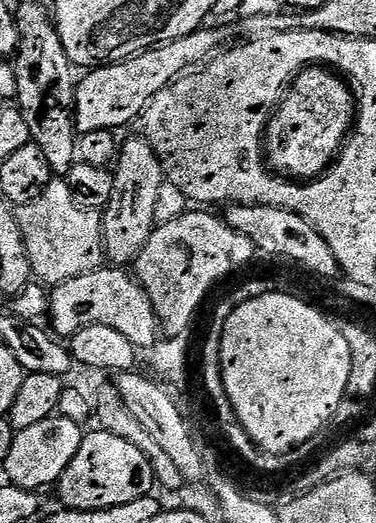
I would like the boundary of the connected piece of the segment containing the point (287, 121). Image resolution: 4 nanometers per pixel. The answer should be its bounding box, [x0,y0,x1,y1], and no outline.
[263,65,354,177]

